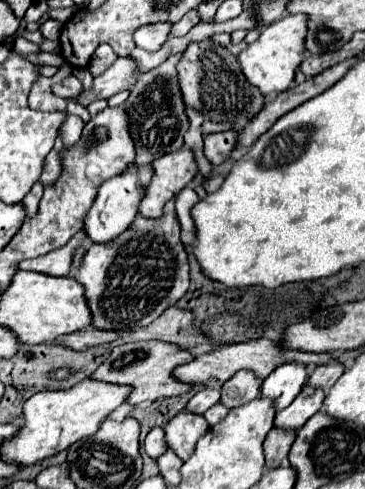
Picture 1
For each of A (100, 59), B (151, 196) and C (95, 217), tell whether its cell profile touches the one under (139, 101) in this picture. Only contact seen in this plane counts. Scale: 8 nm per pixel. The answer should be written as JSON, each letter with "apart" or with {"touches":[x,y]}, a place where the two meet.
{"A":"apart","B":{"touches":[167,154]},"C":{"touches":[144,164]}}

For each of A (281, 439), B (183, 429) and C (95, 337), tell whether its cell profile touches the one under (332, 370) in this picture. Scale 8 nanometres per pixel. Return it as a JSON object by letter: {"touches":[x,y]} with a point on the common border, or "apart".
{"A":"apart","B":"apart","C":"apart"}

